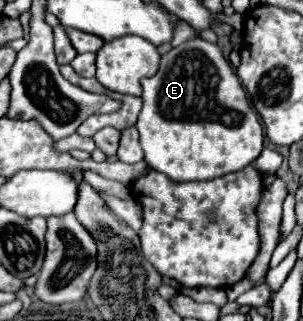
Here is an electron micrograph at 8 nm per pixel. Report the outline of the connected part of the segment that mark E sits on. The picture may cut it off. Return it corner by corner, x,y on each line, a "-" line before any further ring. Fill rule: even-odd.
199,36
185,44
171,48
161,56
159,70
151,78
141,80
143,108
137,120
139,142
145,152
149,168
163,172
173,182
215,180
223,174
237,172
257,160
263,150
263,126
255,108
247,100
247,92
233,72
229,60
223,56
217,44
211,44

